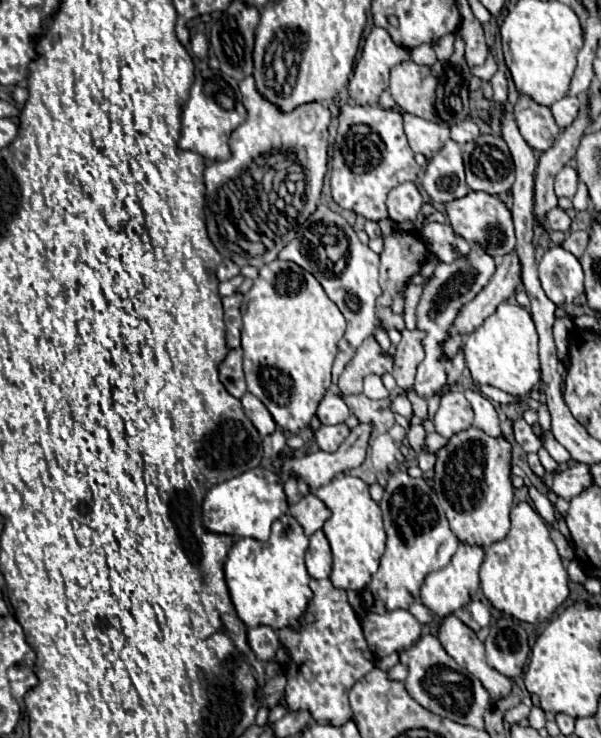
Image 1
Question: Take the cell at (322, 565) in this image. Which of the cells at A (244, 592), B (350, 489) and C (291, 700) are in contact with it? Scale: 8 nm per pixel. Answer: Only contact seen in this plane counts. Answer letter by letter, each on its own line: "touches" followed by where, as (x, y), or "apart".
A: touches (305, 561)
B: touches (331, 551)
C: touches (320, 578)

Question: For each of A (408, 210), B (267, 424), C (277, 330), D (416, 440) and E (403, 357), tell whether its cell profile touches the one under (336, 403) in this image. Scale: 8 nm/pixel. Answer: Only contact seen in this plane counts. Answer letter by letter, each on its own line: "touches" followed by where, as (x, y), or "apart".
A: apart
B: apart
C: touches (320, 401)
D: apart
E: apart

